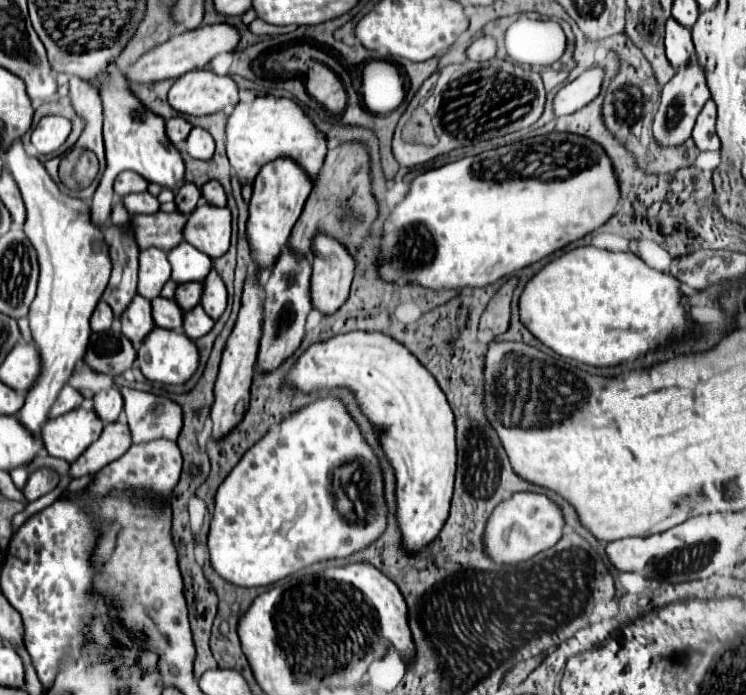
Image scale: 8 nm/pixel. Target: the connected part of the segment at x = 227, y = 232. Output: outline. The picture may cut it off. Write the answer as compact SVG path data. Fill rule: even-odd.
M199 205L187 219L185 241L189 241L199 251L205 251L215 261L229 249L231 237L231 211L227 207Z

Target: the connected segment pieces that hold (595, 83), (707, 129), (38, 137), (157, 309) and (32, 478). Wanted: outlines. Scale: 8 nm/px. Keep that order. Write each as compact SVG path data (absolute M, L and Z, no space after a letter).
M585 71L575 81L563 85L553 99L555 117L571 115L583 109L587 103L591 103L601 89L601 81L603 81L603 71Z
M709 99L705 103L701 115L697 117L693 129L693 141L701 151L719 151L719 137L715 133L715 103Z
M59 115L43 117L31 133L31 145L35 147L37 153L49 155L65 143L69 133L71 133L69 119L59 117Z
M157 297L153 303L153 321L157 323L157 327L163 329L173 329L173 331L181 331L183 329L183 309L173 301L173 299L165 299L165 297Z
M41 467L41 469L33 471L29 475L29 481L27 481L25 489L23 489L25 499L35 501L35 499L47 495L49 491L53 491L59 485L59 479L61 479L61 475L55 473L51 467Z

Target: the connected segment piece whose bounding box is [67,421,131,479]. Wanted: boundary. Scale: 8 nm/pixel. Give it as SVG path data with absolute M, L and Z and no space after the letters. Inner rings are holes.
M123 421L113 423L113 425L105 425L101 437L95 443L91 443L89 449L77 461L71 463L67 475L71 479L81 479L85 475L95 475L105 465L109 465L111 461L125 455L129 447L131 447L129 431L125 431Z

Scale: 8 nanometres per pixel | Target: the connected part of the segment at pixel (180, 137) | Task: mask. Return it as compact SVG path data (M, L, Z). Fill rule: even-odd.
M175 117L165 123L165 133L173 145L179 145L181 141L185 141L191 129L193 129L193 125L189 121L185 121L183 117Z

